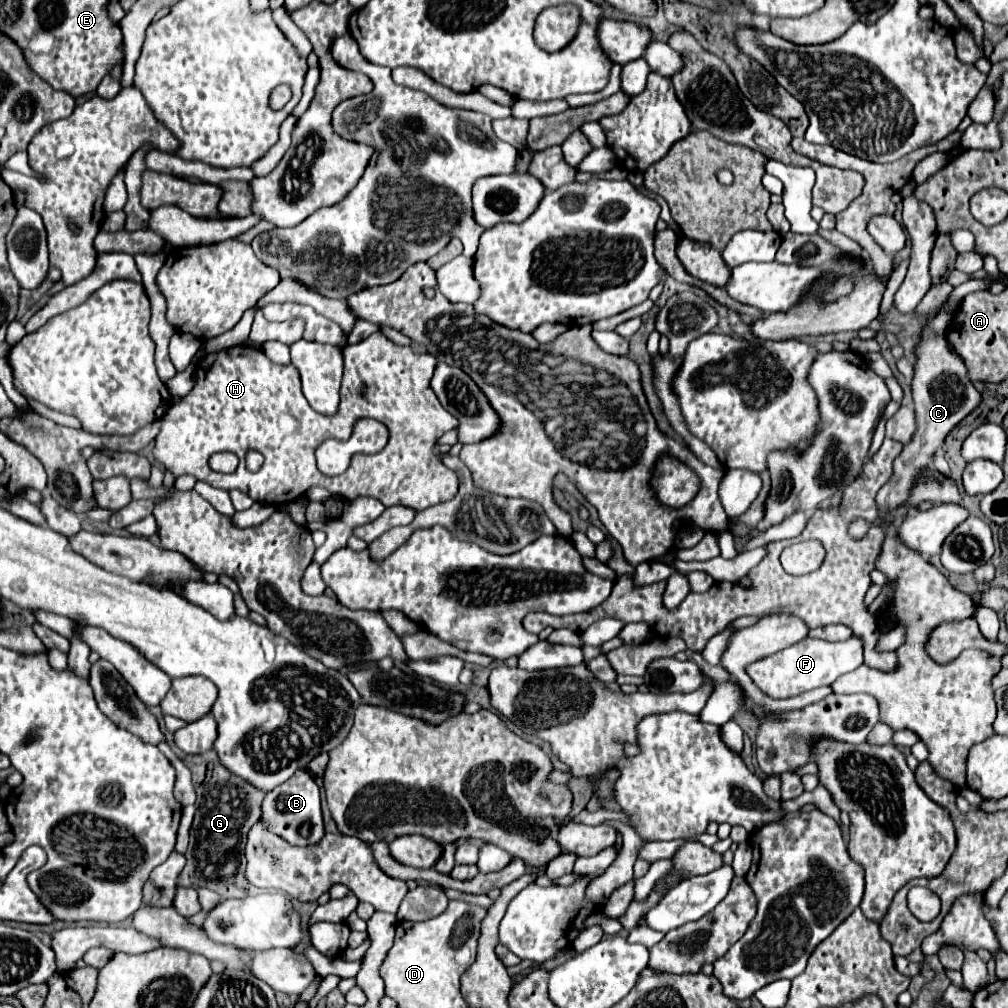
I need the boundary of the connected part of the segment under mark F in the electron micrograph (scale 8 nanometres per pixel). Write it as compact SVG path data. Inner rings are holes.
M804 638L798 644L776 652L774 656L766 656L764 660L756 660L746 666L752 682L770 698L792 698L802 692L814 690L818 686L830 686L838 676L856 670L864 662L862 658L862 642L858 638L848 638L842 642L828 642L818 638Z

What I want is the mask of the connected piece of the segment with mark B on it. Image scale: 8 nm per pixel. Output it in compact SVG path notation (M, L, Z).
M296 770L288 782L270 790L262 804L262 820L270 832L278 834L292 846L310 846L322 840L324 820L320 808L320 788L316 786L312 774L308 770Z

